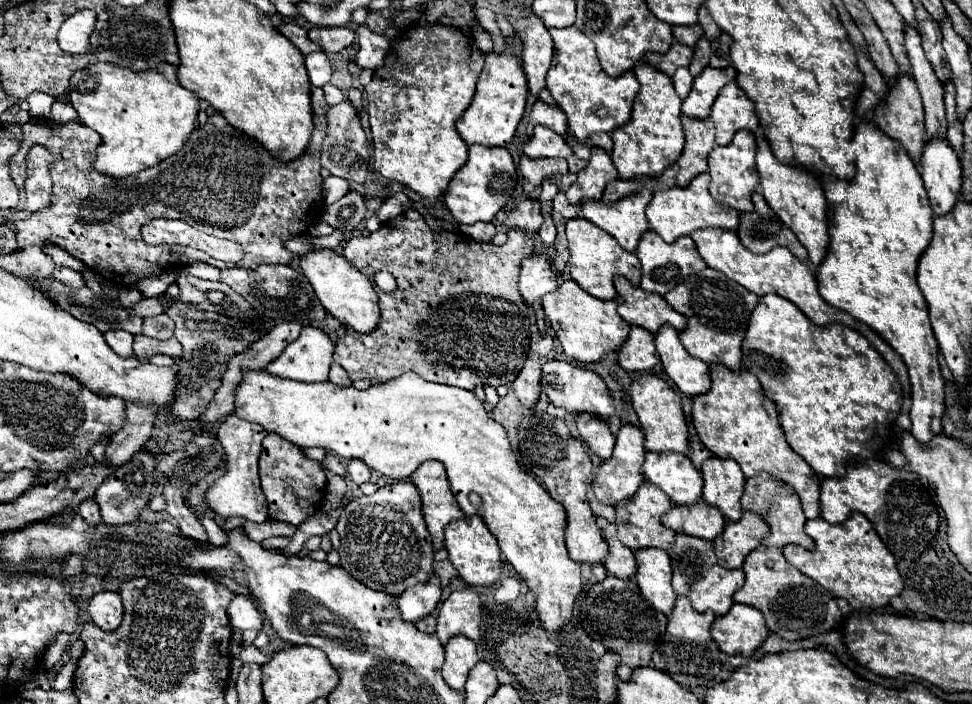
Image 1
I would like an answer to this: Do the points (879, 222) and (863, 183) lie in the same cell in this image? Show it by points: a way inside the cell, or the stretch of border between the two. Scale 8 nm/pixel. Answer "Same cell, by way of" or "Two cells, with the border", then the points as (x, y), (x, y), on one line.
Same cell, by way of (870, 201)

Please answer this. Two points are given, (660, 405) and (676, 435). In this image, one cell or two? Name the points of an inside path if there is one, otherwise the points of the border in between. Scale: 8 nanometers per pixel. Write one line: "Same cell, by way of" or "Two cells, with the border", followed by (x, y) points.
Same cell, by way of (680, 435)

